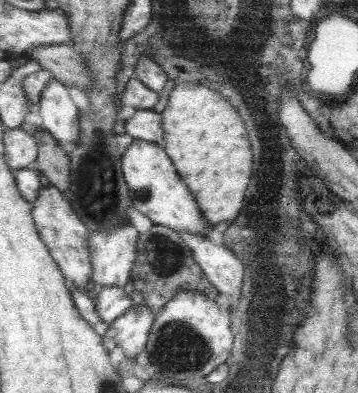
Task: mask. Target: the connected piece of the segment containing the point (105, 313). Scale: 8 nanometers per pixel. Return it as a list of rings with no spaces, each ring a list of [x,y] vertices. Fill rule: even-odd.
[[[91,287],[88,293],[95,303],[97,317],[102,323],[113,323],[115,318],[133,306],[131,298],[125,295],[121,287]]]

